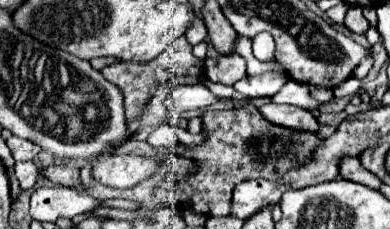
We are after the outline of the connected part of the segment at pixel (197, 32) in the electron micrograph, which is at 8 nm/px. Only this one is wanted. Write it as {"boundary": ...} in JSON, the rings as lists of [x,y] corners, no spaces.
{"boundary":[[[197,18],[195,22],[193,22],[193,26],[187,30],[187,40],[189,40],[189,44],[191,46],[195,46],[195,44],[199,44],[199,42],[203,42],[205,40],[205,36],[207,36],[207,30],[205,30],[205,26],[203,26],[203,22]]]}

